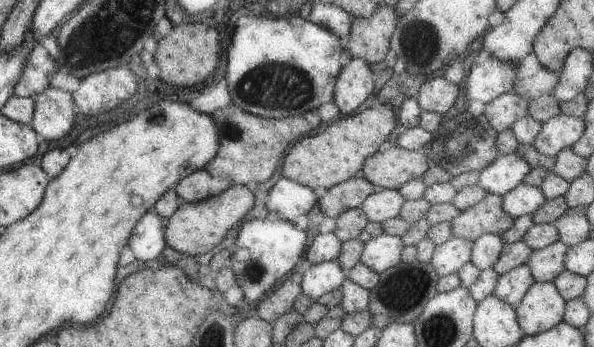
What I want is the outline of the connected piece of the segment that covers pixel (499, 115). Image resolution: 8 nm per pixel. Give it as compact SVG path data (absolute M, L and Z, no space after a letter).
M504 92L485 104L483 116L488 120L488 125L500 133L524 117L527 114L526 107L528 104L525 99L512 92Z

